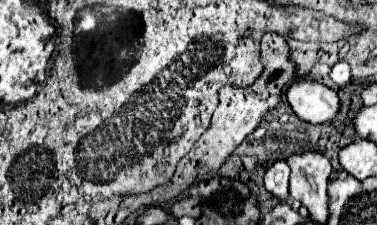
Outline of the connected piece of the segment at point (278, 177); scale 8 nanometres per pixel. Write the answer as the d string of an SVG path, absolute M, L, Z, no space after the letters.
M277 160L265 172L265 188L279 200L289 198L289 164L285 160Z

